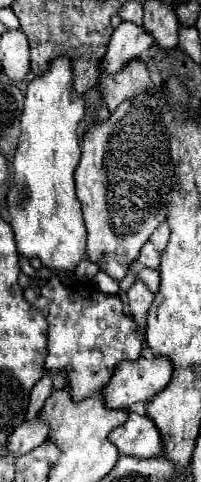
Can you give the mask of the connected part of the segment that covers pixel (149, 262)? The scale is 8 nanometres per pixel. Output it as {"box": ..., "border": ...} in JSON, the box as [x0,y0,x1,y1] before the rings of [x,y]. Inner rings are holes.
{"box":[139,242,161,268],"border":[[[147,242],[143,248],[141,248],[141,254],[139,254],[139,262],[147,268],[159,268],[159,262],[161,262],[161,254],[155,250],[153,242]]]}

